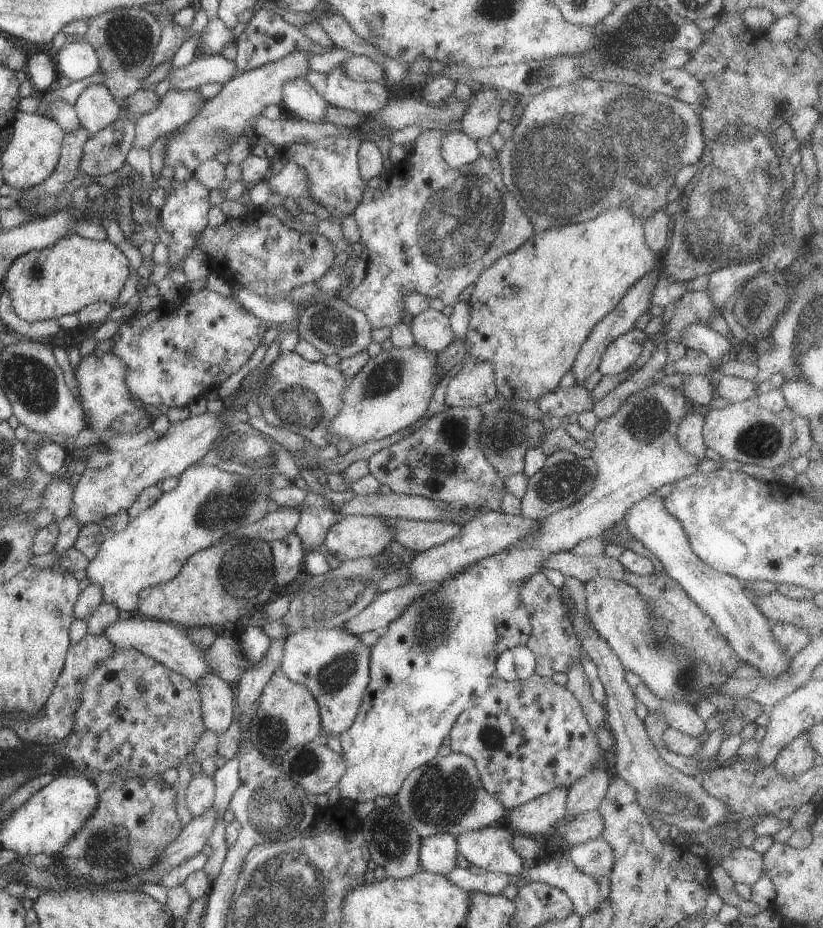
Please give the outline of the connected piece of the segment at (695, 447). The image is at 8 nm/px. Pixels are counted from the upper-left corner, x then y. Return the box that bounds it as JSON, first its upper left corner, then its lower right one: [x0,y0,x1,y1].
[677,410,707,460]

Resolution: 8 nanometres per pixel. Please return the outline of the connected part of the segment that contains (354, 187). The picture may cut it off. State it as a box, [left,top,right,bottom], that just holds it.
[280,135,368,224]

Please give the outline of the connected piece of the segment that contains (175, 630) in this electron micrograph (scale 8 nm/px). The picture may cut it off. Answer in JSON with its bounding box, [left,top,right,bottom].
[103,615,213,683]

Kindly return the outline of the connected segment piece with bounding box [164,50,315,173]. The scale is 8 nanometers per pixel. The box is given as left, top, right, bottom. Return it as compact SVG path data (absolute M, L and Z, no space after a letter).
M292 51L284 55L284 58L267 62L232 77L216 96L206 100L200 112L185 124L184 128L170 134L169 142L166 144L165 165L174 167L182 163L187 166L187 173L191 173L203 162L214 159L220 151L228 151L229 146L242 134L251 132L250 121L260 115L266 106L270 104L281 106L284 83L304 77L310 71L308 59L313 55L315 54L308 51Z

